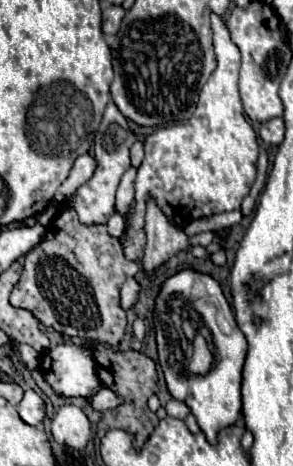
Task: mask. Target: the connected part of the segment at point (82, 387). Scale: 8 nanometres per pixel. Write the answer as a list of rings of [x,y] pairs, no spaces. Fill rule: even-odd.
[[[62,343],[62,345],[56,345],[50,351],[46,351],[42,357],[42,363],[40,363],[40,371],[42,371],[44,379],[52,385],[52,389],[64,397],[90,397],[92,393],[96,393],[102,387],[102,383],[98,381],[98,375],[96,375],[96,363],[94,363],[90,349],[78,347],[74,343]]]

